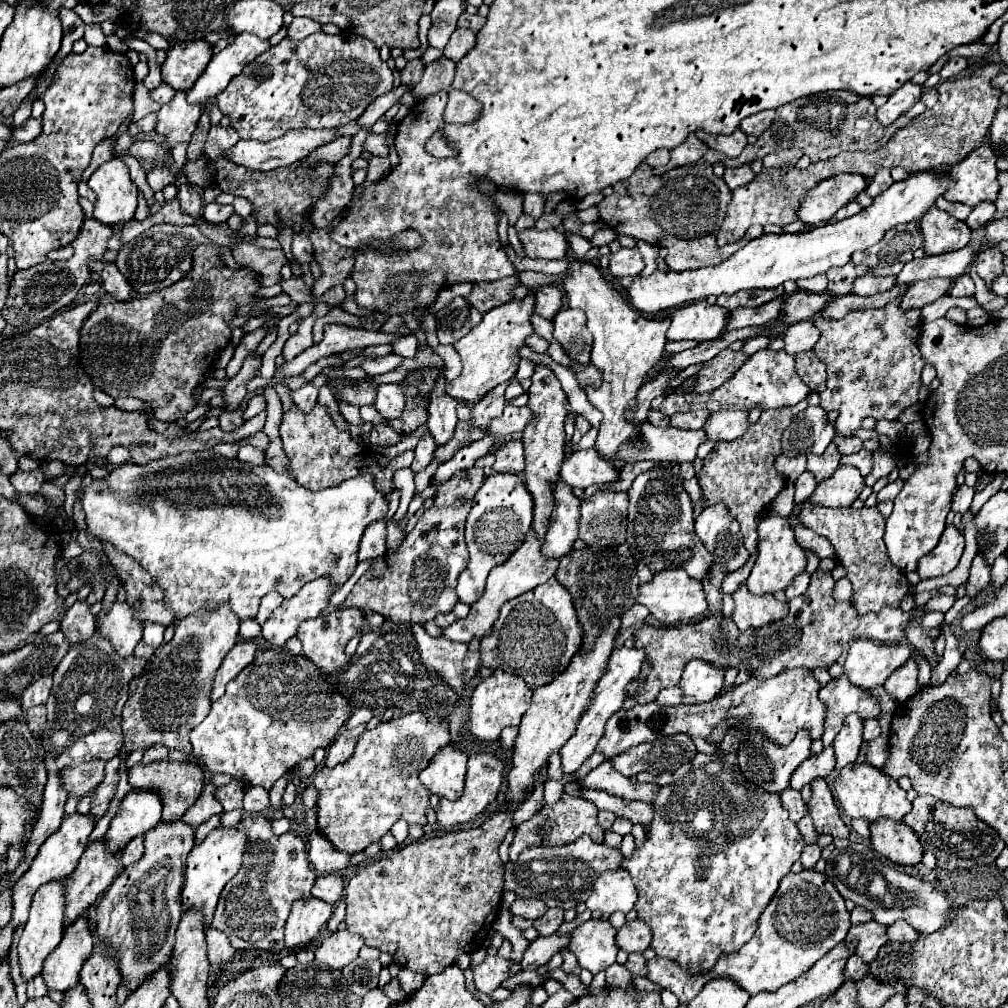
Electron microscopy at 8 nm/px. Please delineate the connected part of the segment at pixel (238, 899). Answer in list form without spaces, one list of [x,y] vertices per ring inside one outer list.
[[[244,814],[240,824],[248,834],[244,860],[242,860],[238,874],[224,886],[210,926],[224,932],[230,938],[230,944],[238,950],[256,948],[256,950],[266,950],[266,952],[278,952],[284,948],[284,922],[292,910],[292,902],[312,896],[310,890],[316,882],[316,872],[306,858],[304,842],[300,836],[294,836],[292,832],[274,836],[270,830],[270,820],[262,814]]]

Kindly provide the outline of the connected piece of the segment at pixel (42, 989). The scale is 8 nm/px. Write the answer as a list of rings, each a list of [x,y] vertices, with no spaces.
[[[40,974],[28,982],[28,998],[38,998],[38,996],[44,996],[46,992],[48,990],[46,990],[46,984],[42,982]]]

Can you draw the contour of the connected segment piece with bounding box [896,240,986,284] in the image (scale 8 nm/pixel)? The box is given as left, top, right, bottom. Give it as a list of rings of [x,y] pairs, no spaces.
[[[976,240],[956,252],[914,258],[904,264],[902,272],[896,276],[896,284],[912,284],[916,280],[932,280],[932,278],[956,278],[968,270],[982,242],[986,240]]]

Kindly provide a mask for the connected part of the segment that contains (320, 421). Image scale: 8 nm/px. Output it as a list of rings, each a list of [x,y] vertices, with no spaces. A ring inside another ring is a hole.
[[[316,406],[308,416],[302,410],[284,412],[280,436],[282,436],[282,444],[284,444],[286,456],[290,460],[290,466],[292,466],[292,472],[294,472],[298,484],[304,486],[304,488],[310,488],[310,490],[322,490],[322,488],[338,486],[346,478],[352,478],[358,472],[367,470],[374,476],[375,486],[384,490],[384,494],[388,494],[394,488],[392,472],[398,470],[398,468],[408,468],[414,460],[414,452],[408,450],[408,452],[398,454],[386,466],[386,470],[382,470],[376,462],[370,460],[370,456],[366,456],[369,451],[368,448],[352,442],[348,430],[336,428],[328,410],[322,408],[322,406]]]

